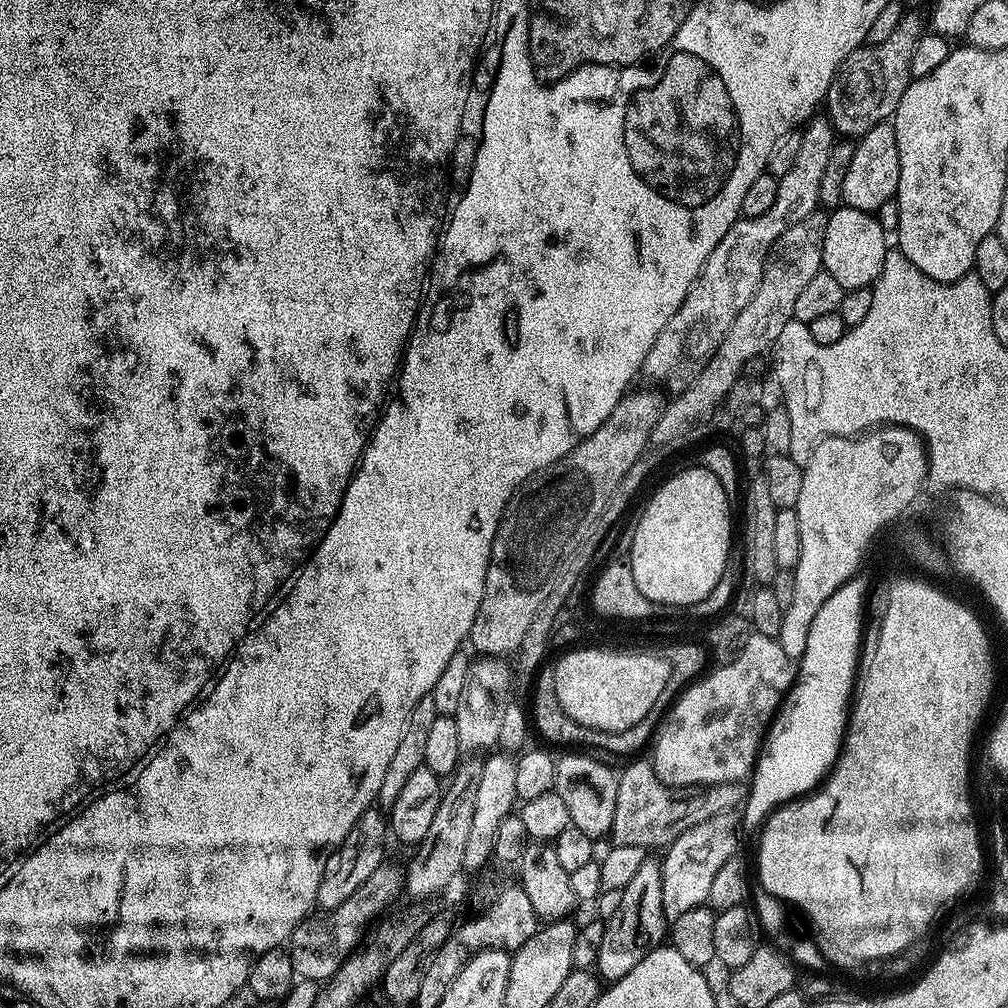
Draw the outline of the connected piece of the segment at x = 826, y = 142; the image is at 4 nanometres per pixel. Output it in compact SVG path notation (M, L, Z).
M827 119L811 120L807 121L808 129L803 129L803 140L793 165L784 176L779 177L778 198L774 198L774 206L758 218L729 223L726 234L714 246L698 278L690 286L682 306L675 308L672 315L665 319L662 334L644 359L643 375L665 384L669 393L684 391L704 369L704 363L716 351L720 339L742 306L752 297L764 273L764 262L778 237L792 224L802 222L802 218L817 211L822 174L834 143L834 129Z

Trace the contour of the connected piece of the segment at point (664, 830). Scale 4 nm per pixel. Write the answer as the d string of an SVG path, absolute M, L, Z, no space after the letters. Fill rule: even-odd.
M647 759L628 764L618 776L618 798L614 806L614 820L610 831L613 845L663 849L673 844L686 827L684 808L672 801L669 785L663 784Z

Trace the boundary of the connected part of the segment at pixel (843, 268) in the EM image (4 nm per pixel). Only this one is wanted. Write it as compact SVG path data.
M841 206L828 216L822 242L822 268L844 289L871 288L880 277L882 262L890 250L889 237L871 212Z

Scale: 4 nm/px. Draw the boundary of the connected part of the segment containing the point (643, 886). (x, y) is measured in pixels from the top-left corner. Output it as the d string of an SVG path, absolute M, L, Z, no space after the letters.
M644 859L635 871L634 878L630 878L630 882L626 882L626 886L620 889L622 902L618 902L618 910L614 910L614 918L610 918L605 923L602 946L596 955L595 967L605 981L615 982L621 980L626 974L630 974L630 970L634 970L634 966L638 966L642 958L646 958L653 950L661 947L663 940L660 939L663 936L665 939L666 917L662 910L662 870L660 866L659 859Z

